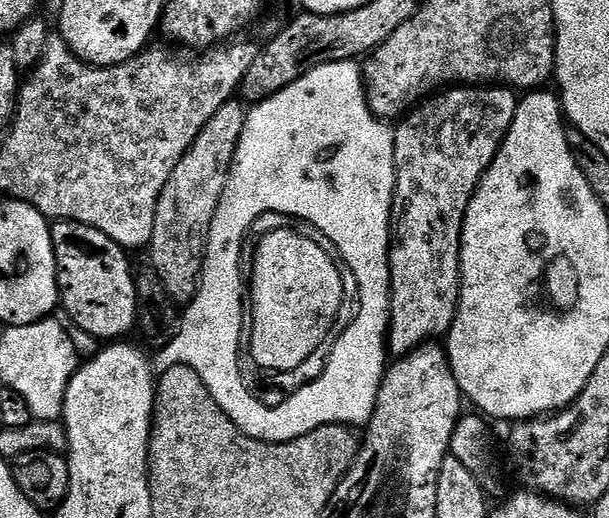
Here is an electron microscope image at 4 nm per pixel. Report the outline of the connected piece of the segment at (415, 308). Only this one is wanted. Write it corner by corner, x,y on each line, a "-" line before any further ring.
457,85
452,89
442,90
440,93
426,98
420,105
414,106
396,124
393,144
395,145
395,165
397,166
397,193
395,196
395,222
391,227
389,241
389,334
387,336
387,351
390,356
400,357
409,351
414,351
422,343
436,340
438,338
436,335
444,336
452,327
453,318
457,315
457,303
461,299
461,234
463,233
463,221
467,213
467,205
471,201
479,181
491,165
491,161
495,161
495,157
501,148
501,142
505,140
511,129
511,121
517,112
518,102
518,92
504,85

